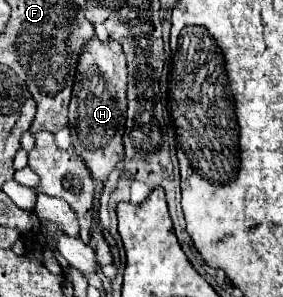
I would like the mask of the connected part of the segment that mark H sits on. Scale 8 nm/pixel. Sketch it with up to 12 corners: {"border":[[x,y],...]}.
{"border":[[93,39],[69,103],[75,155],[95,181],[91,243],[113,263],[99,225],[105,179],[123,161],[127,65]]}

